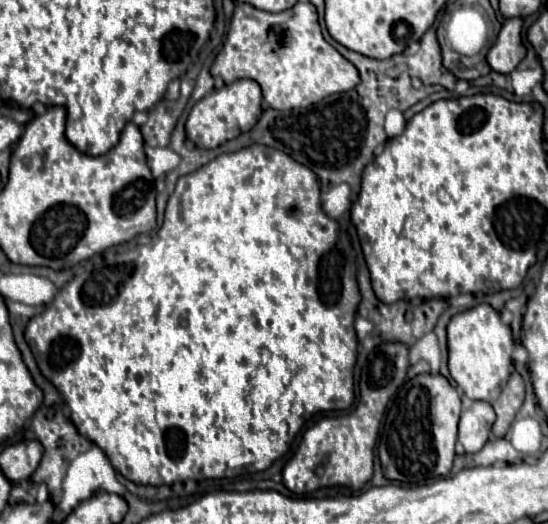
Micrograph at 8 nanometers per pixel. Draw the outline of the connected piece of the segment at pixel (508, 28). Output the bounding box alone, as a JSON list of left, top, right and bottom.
[487,18,525,74]

